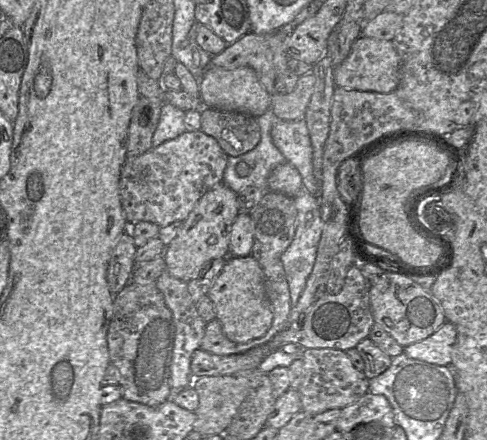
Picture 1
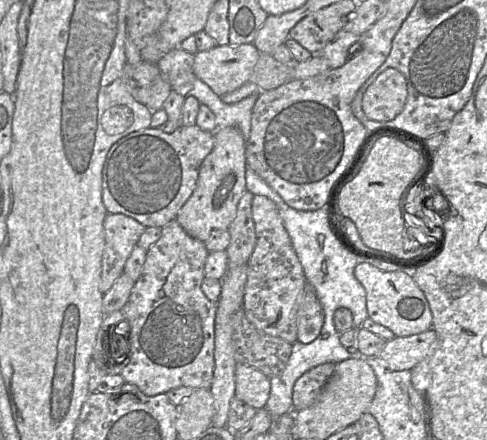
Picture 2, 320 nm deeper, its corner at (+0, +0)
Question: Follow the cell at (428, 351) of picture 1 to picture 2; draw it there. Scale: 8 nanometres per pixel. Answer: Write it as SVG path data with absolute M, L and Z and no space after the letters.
M434 329L410 336L395 336L386 340L377 356L385 360L392 370L411 370L427 355L435 339Z

